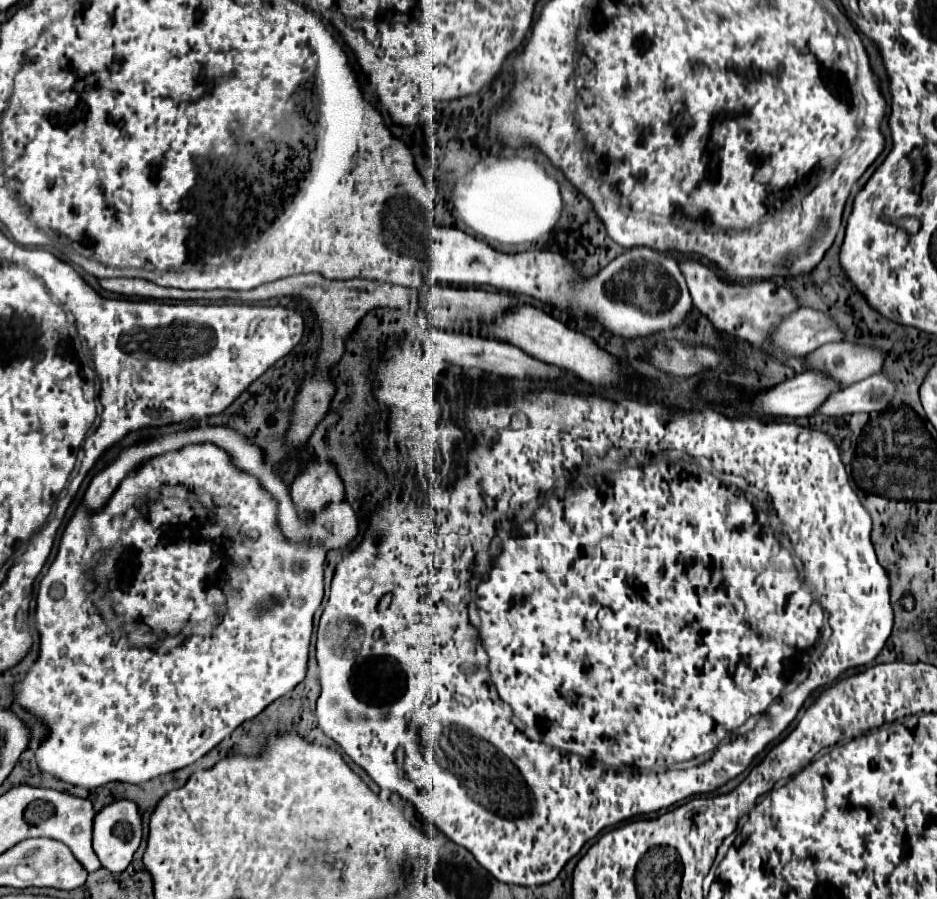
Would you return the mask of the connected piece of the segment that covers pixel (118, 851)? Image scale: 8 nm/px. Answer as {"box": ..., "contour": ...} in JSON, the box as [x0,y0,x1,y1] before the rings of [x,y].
{"box":[94,799,142,873],"contour":[[[122,799],[116,801],[108,807],[104,807],[100,813],[96,813],[96,823],[94,823],[94,851],[100,859],[100,863],[104,865],[104,869],[112,871],[112,873],[122,873],[126,871],[126,867],[132,863],[132,857],[136,853],[136,849],[142,843],[142,815],[140,809],[134,801]]]}

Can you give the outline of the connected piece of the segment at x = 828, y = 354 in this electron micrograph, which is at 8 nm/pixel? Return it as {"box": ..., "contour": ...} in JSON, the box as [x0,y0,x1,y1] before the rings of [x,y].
{"box":[806,341,884,389],"contour":[[[846,341],[826,343],[806,355],[806,371],[824,371],[832,381],[836,379],[842,389],[878,373],[880,363],[884,363],[884,359],[880,359],[880,353],[872,351],[872,347]]]}

